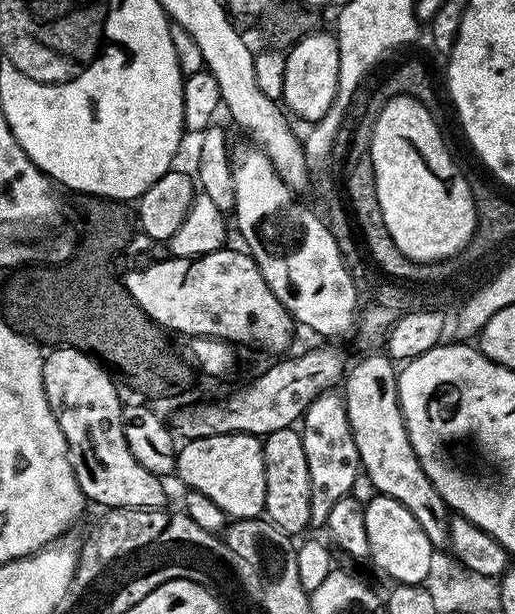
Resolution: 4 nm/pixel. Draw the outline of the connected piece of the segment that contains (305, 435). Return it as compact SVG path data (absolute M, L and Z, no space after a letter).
M327 389L306 409L303 414L302 446L309 469L310 485L310 525L315 528L327 524L335 503L353 492L353 485L360 477L361 465L355 440L352 439L351 427L348 423L345 400L334 389Z

